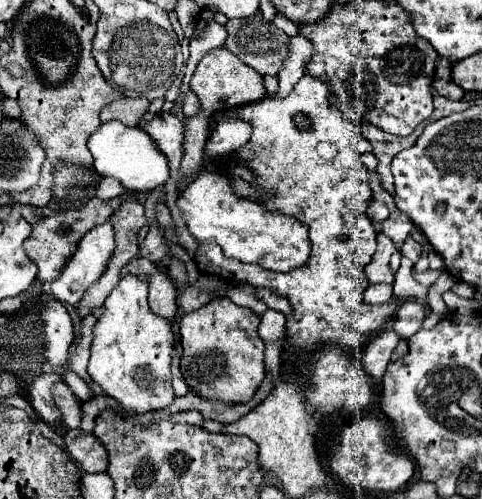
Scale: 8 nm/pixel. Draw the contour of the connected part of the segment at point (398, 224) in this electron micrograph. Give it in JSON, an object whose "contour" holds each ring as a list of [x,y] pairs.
{"contour":[[[395,210],[389,214],[389,218],[383,222],[383,234],[387,234],[395,244],[397,244],[397,250],[401,250],[405,238],[409,236],[413,228],[413,220],[401,212],[401,210]]]}

